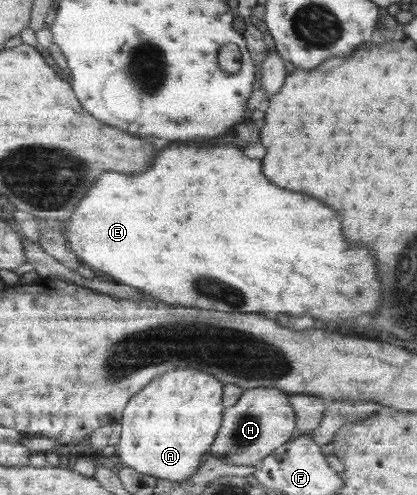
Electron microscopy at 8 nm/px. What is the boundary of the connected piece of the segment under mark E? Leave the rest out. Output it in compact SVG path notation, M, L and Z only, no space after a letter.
M174 144L158 154L154 168L144 174L122 174L122 172L106 172L98 178L96 188L90 190L90 196L82 200L77 212L68 220L65 230L72 248L83 263L96 270L107 273L121 284L132 284L142 288L156 299L164 300L175 307L214 308L222 312L284 312L292 316L312 314L314 318L322 318L326 322L342 322L358 316L360 312L372 314L378 306L380 292L376 272L372 268L372 256L364 248L350 250L342 238L340 224L342 218L338 212L326 208L316 198L306 198L306 194L282 190L266 180L262 160L242 156L241 148L236 146L194 146L194 144Z

